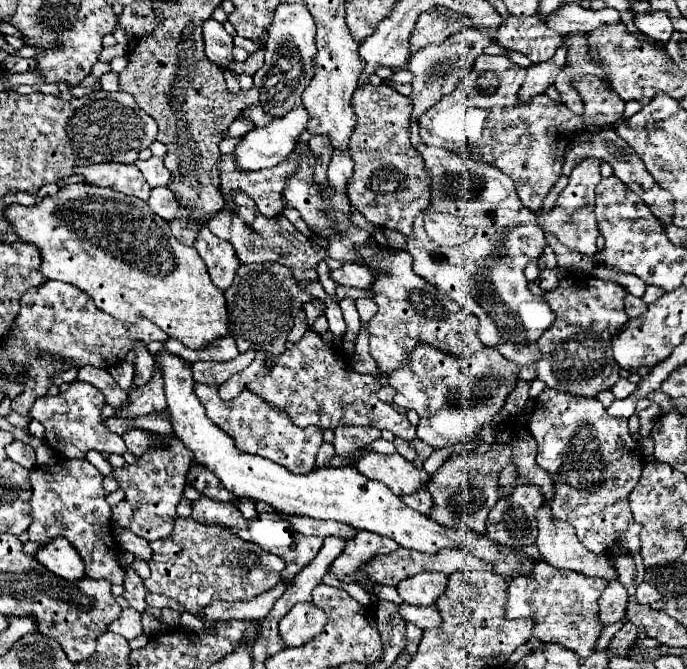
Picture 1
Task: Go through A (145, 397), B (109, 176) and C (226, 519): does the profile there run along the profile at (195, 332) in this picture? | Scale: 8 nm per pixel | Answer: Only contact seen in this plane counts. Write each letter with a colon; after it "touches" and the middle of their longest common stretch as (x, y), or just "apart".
A: apart
B: touches (121, 192)
C: apart

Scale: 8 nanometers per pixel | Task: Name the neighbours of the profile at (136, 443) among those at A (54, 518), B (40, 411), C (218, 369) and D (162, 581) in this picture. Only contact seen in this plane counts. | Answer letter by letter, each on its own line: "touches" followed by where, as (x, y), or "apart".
A: apart
B: touches (124, 442)
C: apart
D: apart

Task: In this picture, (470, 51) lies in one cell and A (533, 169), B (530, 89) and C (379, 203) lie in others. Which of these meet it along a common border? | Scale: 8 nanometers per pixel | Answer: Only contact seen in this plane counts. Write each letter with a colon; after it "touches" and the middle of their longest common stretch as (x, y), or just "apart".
A: touches (455, 86)
B: apart
C: touches (412, 106)

